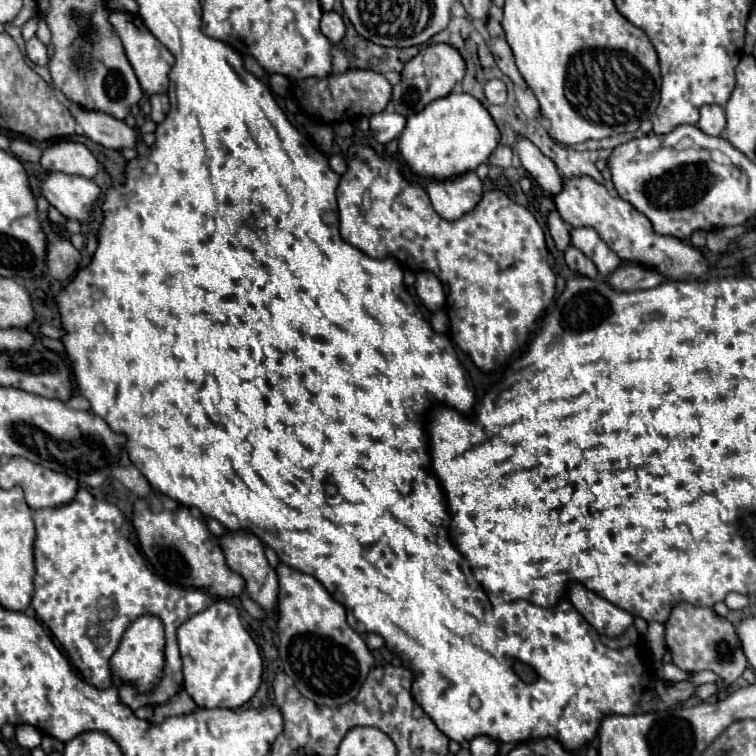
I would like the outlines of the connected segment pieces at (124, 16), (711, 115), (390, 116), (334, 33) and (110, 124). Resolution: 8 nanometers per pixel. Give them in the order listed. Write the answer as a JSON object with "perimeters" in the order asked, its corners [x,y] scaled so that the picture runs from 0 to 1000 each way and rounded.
{"perimeters":[[[[147,16],[144,21],[147,34],[152,37],[152,42],[157,45],[157,50],[163,53],[163,63],[165,71],[184,103],[187,116],[192,119],[192,124],[210,124],[210,122],[221,122],[224,114],[224,95],[231,85],[229,71],[194,40],[194,34],[189,29],[184,29],[184,34],[176,29],[176,24],[171,21],[171,16]]],[[[940,138],[927,143],[927,156],[922,164],[938,180],[954,180],[959,172],[959,148],[954,140]]],[[[501,148],[491,153],[491,177],[499,188],[512,190],[520,183],[525,183],[536,169],[536,156],[525,148]]],[[[430,16],[425,24],[425,42],[433,48],[438,58],[446,58],[454,53],[456,45],[456,29],[446,16]]],[[[89,135],[89,143],[99,161],[107,167],[110,177],[123,188],[149,198],[179,193],[179,172],[171,169],[163,159],[155,159],[134,146],[112,146],[99,135]]]]}

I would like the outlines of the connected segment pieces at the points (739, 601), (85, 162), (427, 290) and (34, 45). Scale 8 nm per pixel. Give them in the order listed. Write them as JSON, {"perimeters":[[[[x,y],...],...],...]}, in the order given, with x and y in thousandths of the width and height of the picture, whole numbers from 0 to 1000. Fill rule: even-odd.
{"perimeters":[[[[967,783],[959,791],[959,799],[966,807],[979,807],[991,800],[991,790]]],[[[81,185],[57,198],[54,222],[99,230],[99,233],[110,233],[110,235],[123,235],[128,230],[131,214],[110,190],[94,188],[94,185]]],[[[554,360],[552,373],[549,373],[549,384],[552,384],[552,392],[562,402],[565,410],[575,413],[575,410],[586,407],[589,386],[586,386],[586,376],[581,373],[581,368],[575,368],[575,362]]],[[[44,48],[44,50],[36,56],[36,74],[38,74],[38,79],[41,79],[44,85],[52,85],[52,87],[62,87],[62,82],[65,82],[65,77],[62,77],[62,63],[60,63],[60,58],[57,58],[49,48]]]]}

